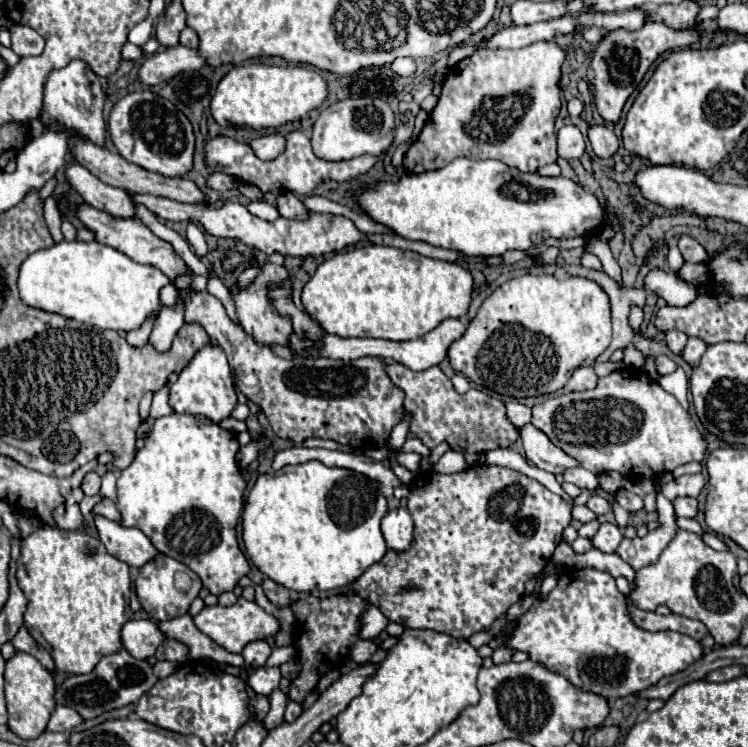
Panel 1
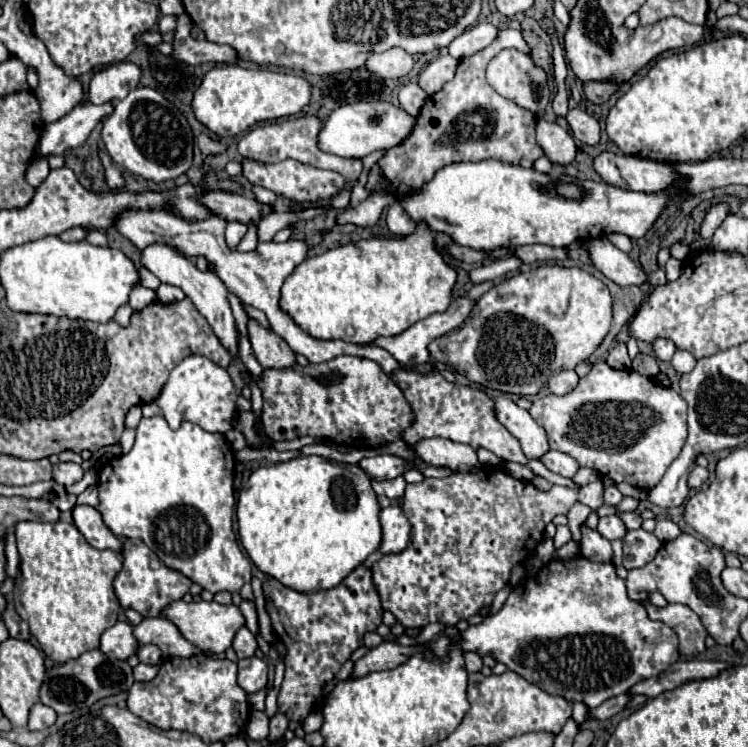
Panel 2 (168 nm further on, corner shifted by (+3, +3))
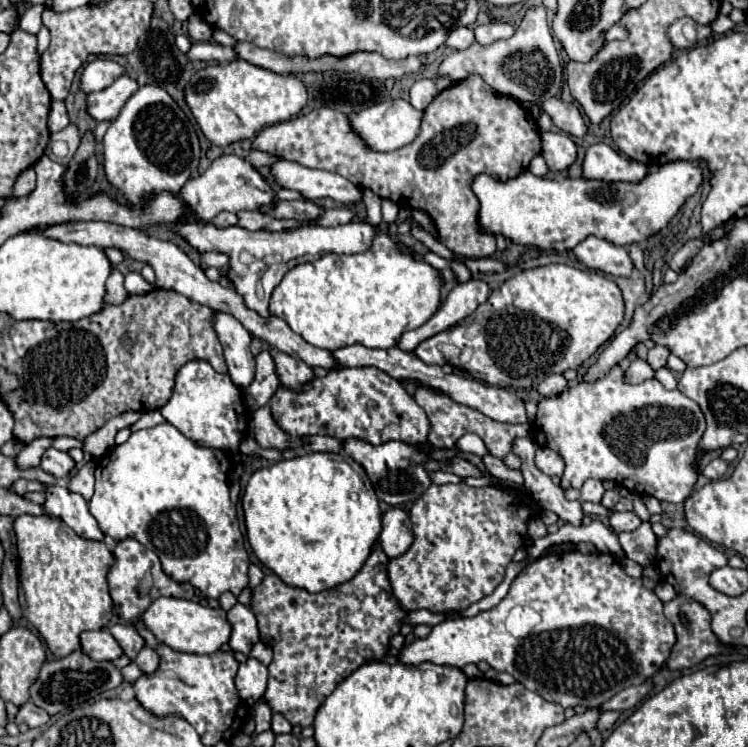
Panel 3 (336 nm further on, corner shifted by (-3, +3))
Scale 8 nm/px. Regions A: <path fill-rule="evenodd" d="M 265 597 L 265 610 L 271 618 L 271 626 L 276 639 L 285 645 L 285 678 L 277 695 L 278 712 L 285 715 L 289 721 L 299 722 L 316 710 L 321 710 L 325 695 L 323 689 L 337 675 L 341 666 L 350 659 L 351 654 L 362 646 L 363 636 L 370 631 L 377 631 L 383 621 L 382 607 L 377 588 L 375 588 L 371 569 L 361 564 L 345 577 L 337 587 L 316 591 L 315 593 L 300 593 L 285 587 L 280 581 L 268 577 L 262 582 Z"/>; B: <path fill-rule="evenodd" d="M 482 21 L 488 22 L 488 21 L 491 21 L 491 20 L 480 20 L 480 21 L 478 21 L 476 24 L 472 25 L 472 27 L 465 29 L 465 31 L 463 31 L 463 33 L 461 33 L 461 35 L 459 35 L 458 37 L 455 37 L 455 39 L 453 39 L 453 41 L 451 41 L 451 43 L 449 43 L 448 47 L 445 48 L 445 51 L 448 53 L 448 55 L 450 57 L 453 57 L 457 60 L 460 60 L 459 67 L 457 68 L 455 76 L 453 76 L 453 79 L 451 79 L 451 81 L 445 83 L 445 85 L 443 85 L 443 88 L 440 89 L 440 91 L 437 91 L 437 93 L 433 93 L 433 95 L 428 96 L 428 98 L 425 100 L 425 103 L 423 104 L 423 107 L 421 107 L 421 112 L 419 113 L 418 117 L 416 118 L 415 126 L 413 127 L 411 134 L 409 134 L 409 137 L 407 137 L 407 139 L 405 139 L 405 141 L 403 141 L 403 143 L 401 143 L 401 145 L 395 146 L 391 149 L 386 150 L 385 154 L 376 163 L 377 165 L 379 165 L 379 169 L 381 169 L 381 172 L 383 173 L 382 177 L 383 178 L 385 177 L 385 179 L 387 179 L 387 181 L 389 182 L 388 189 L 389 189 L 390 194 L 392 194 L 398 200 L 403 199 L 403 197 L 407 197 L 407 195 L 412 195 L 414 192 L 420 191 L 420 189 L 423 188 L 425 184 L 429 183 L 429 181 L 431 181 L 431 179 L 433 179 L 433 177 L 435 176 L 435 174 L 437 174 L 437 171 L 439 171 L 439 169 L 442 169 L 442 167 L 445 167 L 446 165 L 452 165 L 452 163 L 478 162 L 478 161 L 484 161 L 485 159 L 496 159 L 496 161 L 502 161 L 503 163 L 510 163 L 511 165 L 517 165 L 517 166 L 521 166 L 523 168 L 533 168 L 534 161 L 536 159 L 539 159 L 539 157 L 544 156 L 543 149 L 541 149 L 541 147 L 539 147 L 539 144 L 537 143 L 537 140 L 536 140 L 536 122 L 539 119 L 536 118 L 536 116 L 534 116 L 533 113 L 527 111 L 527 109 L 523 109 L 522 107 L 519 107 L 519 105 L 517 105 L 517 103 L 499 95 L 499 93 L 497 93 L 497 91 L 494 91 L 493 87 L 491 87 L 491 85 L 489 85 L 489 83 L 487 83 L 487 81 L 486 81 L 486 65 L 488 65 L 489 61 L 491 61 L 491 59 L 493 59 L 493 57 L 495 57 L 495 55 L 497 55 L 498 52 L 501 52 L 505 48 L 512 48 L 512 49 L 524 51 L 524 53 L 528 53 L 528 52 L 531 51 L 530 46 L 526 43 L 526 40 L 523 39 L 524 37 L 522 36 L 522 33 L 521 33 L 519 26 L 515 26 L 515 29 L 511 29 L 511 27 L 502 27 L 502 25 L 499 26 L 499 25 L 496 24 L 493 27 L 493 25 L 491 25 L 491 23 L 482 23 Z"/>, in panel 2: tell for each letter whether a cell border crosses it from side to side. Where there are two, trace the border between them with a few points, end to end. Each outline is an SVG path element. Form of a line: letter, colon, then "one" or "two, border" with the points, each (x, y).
A: one
B: two, border (499, 26), (496, 36), (488, 45), (460, 60)

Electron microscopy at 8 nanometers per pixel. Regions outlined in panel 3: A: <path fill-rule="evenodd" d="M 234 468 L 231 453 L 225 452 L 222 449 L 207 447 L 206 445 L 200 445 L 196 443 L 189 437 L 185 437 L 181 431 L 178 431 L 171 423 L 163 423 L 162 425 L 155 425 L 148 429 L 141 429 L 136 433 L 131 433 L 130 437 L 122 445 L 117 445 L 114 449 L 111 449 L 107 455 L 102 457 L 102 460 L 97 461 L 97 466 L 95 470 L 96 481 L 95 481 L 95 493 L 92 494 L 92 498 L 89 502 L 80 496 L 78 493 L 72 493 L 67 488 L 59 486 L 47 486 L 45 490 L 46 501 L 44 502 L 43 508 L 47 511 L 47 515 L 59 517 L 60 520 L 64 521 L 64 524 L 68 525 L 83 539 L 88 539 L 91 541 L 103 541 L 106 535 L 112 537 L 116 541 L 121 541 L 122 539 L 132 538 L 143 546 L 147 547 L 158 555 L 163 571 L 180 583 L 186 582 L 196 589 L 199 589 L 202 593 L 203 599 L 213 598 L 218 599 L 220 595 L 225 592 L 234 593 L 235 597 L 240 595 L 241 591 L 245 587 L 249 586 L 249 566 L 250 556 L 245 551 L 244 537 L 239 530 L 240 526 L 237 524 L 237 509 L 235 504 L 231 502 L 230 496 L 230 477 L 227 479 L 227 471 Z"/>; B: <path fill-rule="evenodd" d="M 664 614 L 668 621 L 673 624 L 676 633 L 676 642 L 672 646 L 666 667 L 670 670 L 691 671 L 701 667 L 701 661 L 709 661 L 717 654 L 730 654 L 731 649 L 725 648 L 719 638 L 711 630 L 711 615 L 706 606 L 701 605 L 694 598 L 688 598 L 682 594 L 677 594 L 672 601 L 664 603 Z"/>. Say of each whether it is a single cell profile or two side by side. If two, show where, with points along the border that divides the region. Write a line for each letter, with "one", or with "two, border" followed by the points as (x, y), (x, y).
A: two, border (88, 502), (88, 510), (105, 535)
B: one

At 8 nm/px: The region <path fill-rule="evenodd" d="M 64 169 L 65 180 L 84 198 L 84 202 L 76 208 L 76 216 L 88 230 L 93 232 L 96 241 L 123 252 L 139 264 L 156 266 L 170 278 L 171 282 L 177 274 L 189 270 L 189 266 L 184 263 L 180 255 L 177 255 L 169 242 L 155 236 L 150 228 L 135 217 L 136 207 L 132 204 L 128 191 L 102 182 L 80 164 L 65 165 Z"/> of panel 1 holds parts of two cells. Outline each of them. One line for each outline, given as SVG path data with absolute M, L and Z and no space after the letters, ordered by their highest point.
M80 164L65 165L64 169L65 180L90 206L118 218L135 217L136 207L128 191L102 182Z
M86 201L82 202L82 204L76 208L76 216L88 230L93 232L96 241L123 252L126 256L130 257L131 260L135 260L139 264L156 266L156 268L162 270L162 272L170 278L171 282L173 281L173 277L177 274L189 270L189 266L184 263L180 255L177 255L173 246L171 246L169 242L165 242L161 238L158 238L158 236L155 236L152 230L147 228L138 217L118 218L117 216L108 214L108 212L104 212L104 210L93 208L90 204L86 203Z

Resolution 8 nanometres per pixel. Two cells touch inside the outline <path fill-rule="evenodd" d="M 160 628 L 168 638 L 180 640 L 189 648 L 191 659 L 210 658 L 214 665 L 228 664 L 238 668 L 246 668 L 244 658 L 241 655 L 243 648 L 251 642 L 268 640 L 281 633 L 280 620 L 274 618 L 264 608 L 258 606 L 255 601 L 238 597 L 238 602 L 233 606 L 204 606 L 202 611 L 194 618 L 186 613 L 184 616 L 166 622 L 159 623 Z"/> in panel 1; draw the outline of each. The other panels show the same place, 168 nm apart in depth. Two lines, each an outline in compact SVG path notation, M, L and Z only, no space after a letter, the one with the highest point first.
M238 597L238 602L233 606L204 606L202 611L193 618L194 624L206 636L214 640L219 646L223 646L228 652L241 653L243 648L251 642L268 640L281 633L280 620L274 618L264 608L258 606L255 601Z
M189 613L173 620L166 620L159 625L168 638L180 640L181 643L187 645L191 659L210 658L216 666L228 664L229 666L246 668L241 653L228 652L223 646L216 644L214 640L211 640L197 628Z

